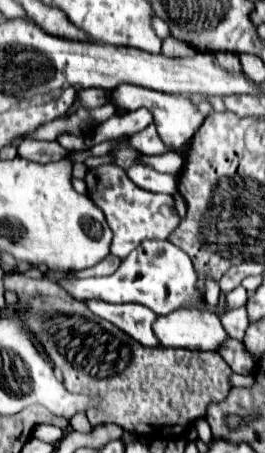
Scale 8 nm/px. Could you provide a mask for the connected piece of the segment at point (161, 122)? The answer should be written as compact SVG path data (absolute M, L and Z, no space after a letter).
M120 85L118 89L112 91L112 101L118 107L126 107L126 111L136 111L140 107L146 107L154 115L154 125L158 129L162 143L172 149L180 149L204 121L204 115L186 95L168 95L168 93L158 93L158 91L136 87L136 85Z

